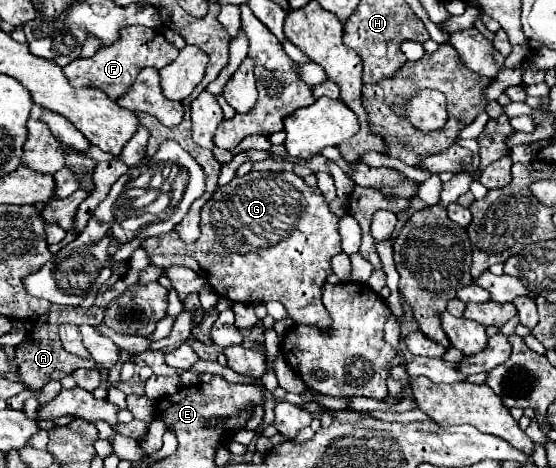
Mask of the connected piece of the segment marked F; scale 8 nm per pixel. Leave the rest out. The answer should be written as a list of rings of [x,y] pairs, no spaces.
[[[124,27],[120,31],[120,39],[114,45],[98,49],[90,59],[82,59],[82,57],[74,59],[72,63],[68,63],[64,67],[64,75],[70,79],[70,83],[74,87],[82,87],[82,85],[100,87],[102,91],[108,93],[108,97],[112,101],[116,101],[124,93],[128,93],[128,89],[132,89],[136,75],[144,67],[162,69],[162,67],[170,65],[178,53],[180,51],[172,43],[168,43],[160,31],[152,31],[148,27]]]

